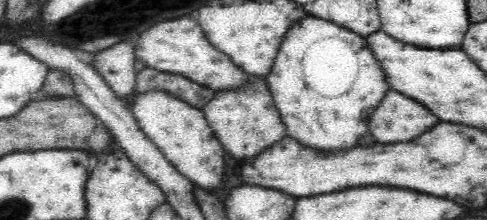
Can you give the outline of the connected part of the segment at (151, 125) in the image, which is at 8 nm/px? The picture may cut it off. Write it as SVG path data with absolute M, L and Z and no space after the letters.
M147 90L145 94L135 96L133 118L137 118L137 124L147 134L147 138L155 146L159 146L165 158L179 170L179 174L189 178L195 188L209 190L219 186L219 180L223 178L223 174L227 174L225 158L229 160L229 156L215 136L215 130L207 124L203 110L193 108L185 100L165 90Z

